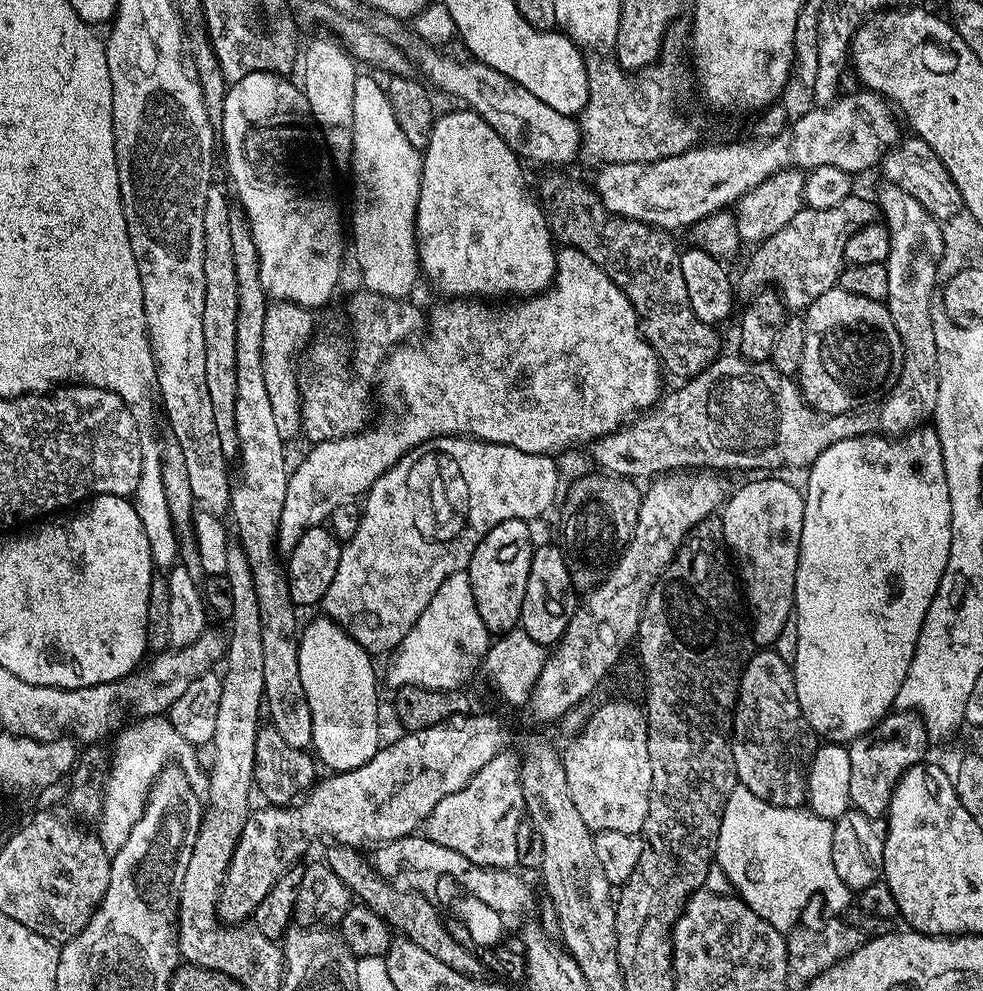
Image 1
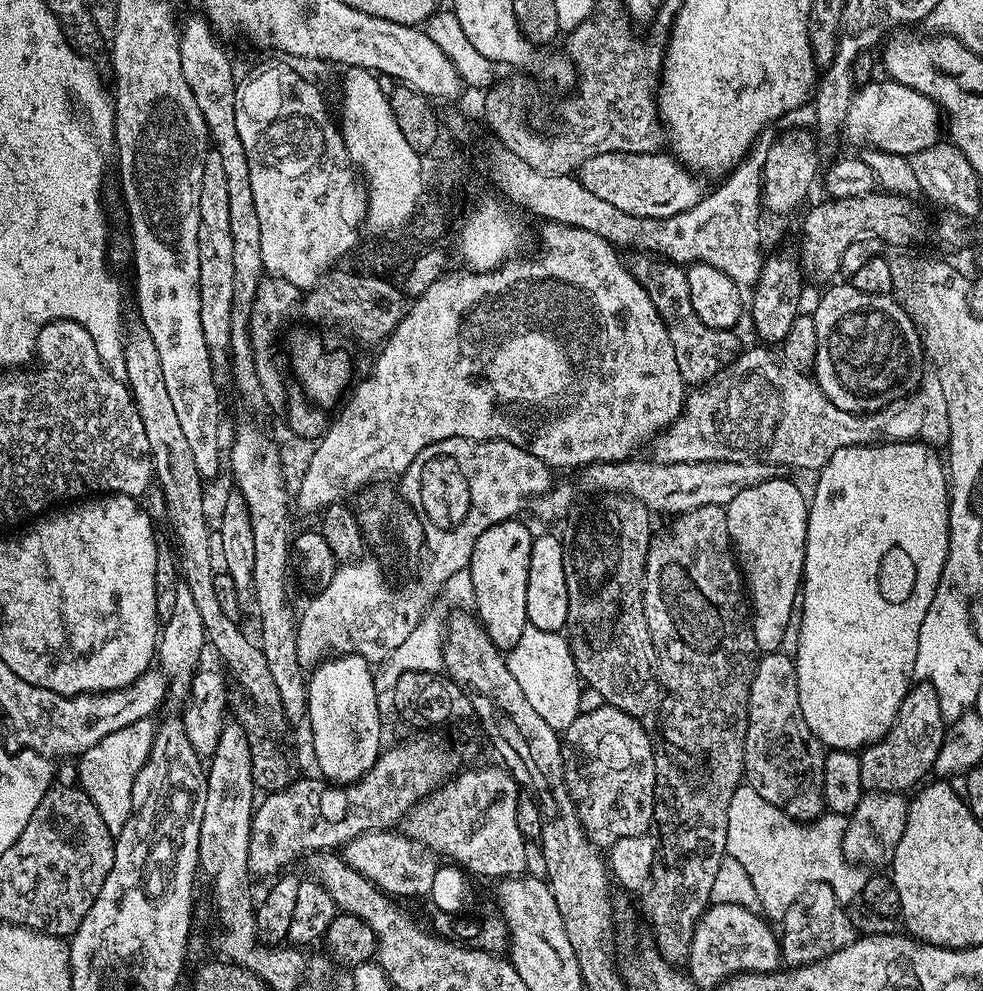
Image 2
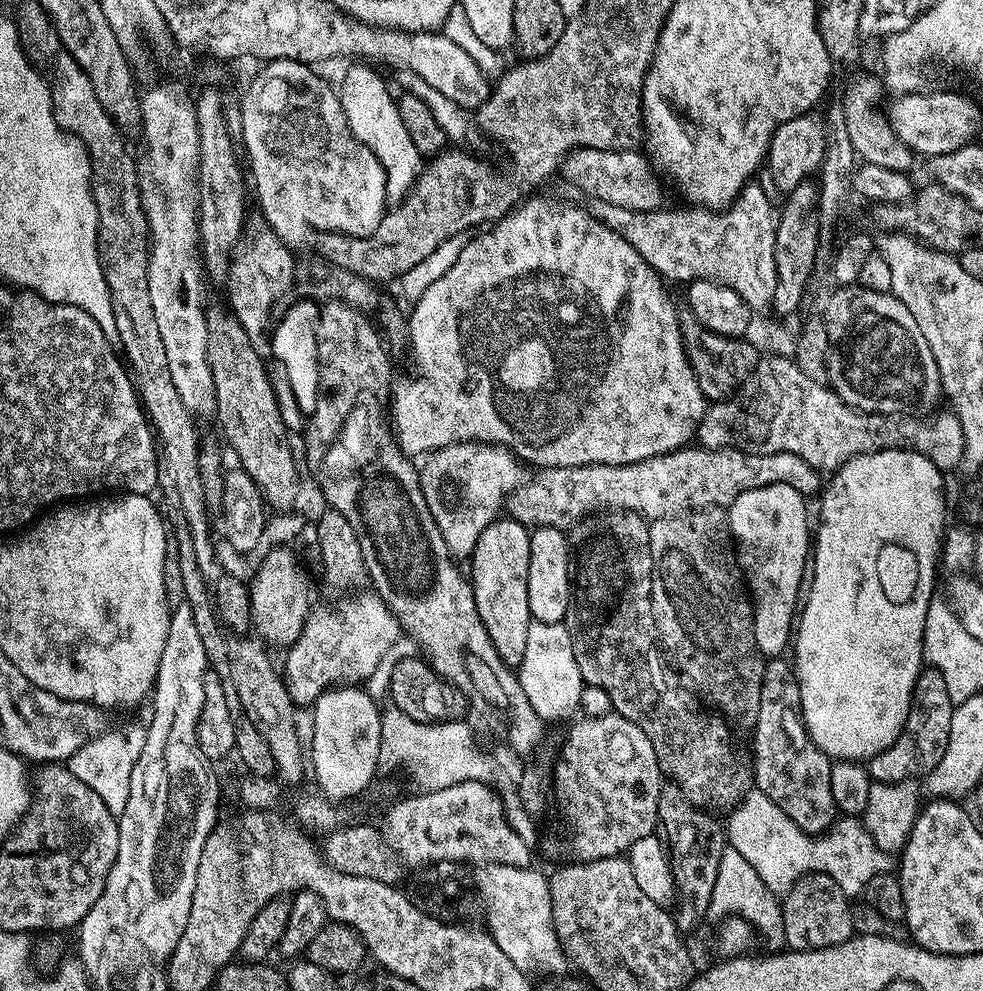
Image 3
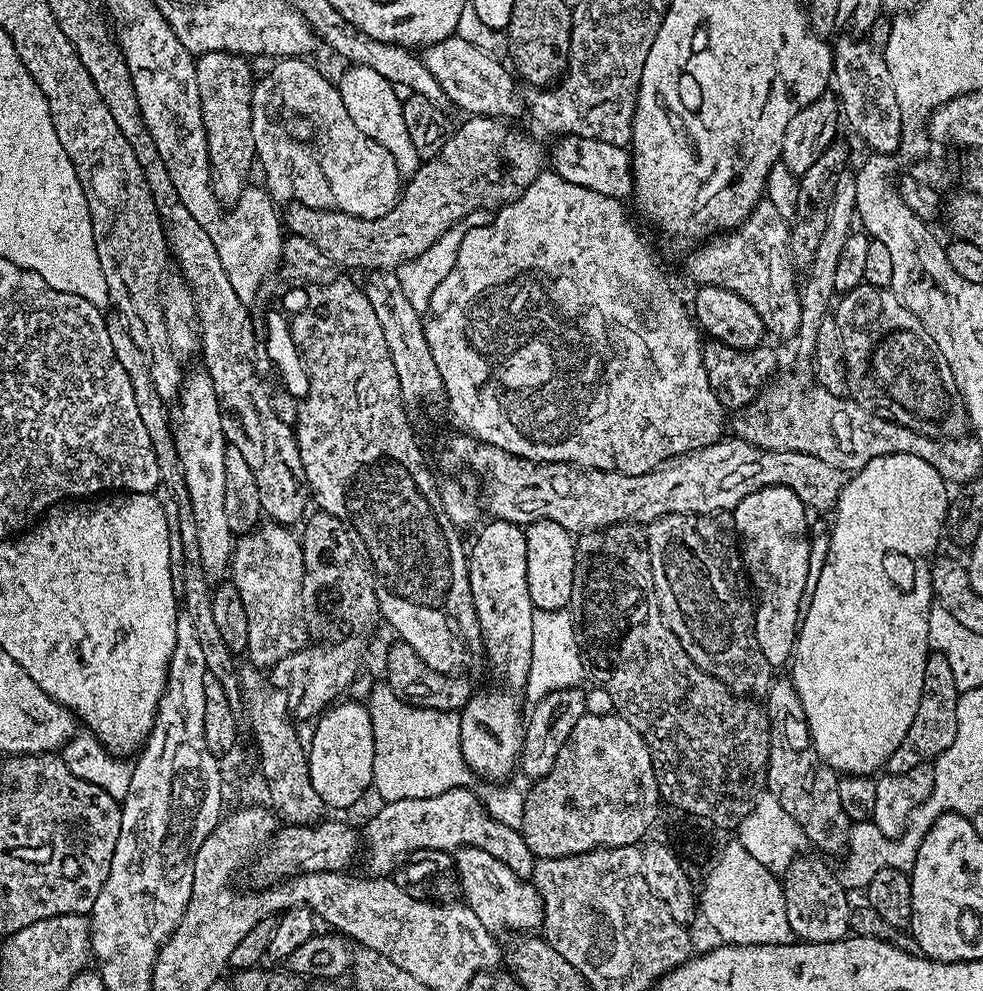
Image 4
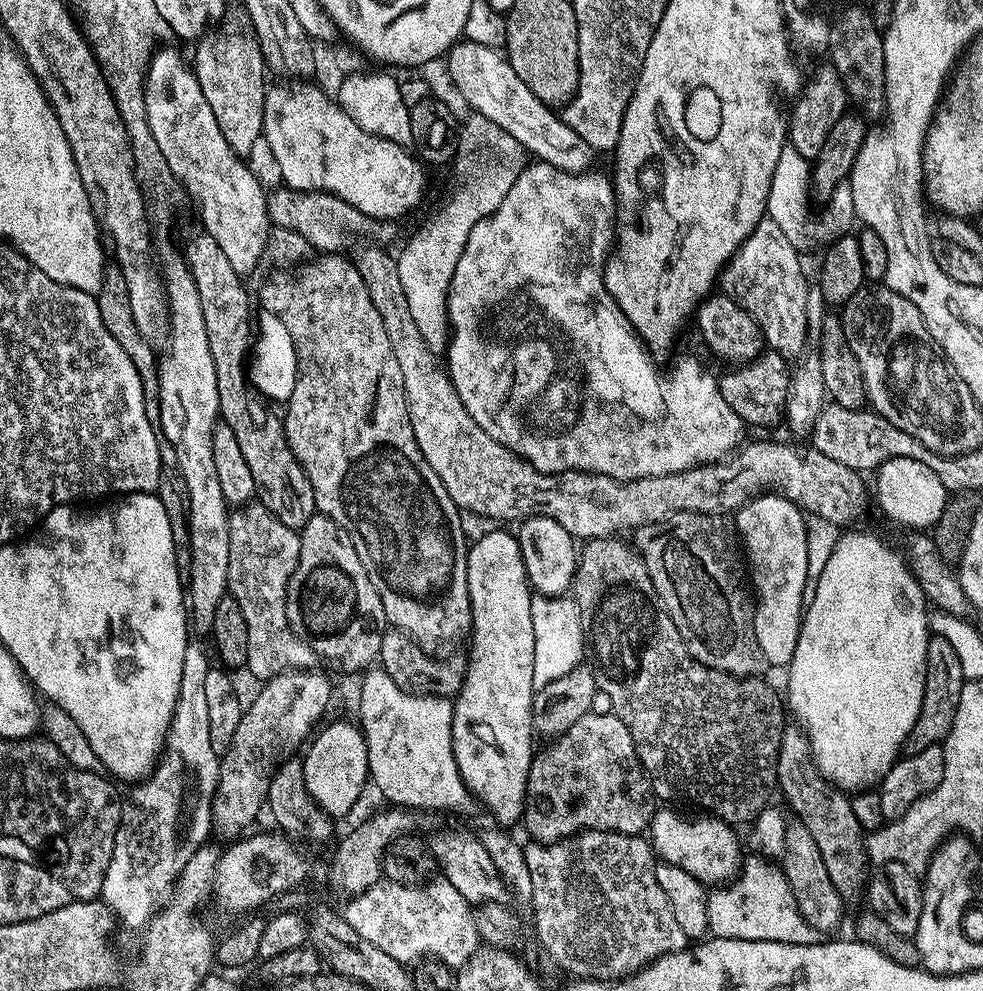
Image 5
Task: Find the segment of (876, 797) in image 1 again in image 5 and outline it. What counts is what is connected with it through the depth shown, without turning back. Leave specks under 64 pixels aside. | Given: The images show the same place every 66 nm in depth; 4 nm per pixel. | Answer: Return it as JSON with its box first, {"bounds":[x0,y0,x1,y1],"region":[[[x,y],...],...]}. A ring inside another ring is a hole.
{"bounds":[902,634,964,756],"region":[[[935,634],[929,635],[926,646],[926,682],[922,694],[922,710],[918,710],[918,722],[914,722],[914,727],[902,746],[903,755],[913,756],[926,750],[926,746],[943,745],[944,739],[954,726],[954,714],[958,714],[958,698],[962,698],[964,681],[962,666],[958,663],[958,654],[950,646],[950,642]]]}

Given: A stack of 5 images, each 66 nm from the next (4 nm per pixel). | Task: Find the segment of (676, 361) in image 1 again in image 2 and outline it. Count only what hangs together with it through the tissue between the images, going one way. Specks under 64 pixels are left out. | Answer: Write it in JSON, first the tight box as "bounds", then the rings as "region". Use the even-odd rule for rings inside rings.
{"bounds":[630,254,742,386],"region":[[[640,254],[635,257],[636,261],[631,261],[630,267],[632,275],[636,277],[637,282],[646,290],[646,294],[650,298],[650,302],[654,302],[657,314],[664,321],[664,325],[668,327],[668,337],[670,338],[670,346],[674,346],[674,358],[678,362],[678,374],[682,374],[685,385],[699,386],[707,384],[721,372],[721,370],[732,363],[741,351],[742,345],[735,335],[735,331],[726,328],[711,328],[706,326],[706,322],[702,322],[698,318],[698,314],[694,314],[694,306],[690,306],[690,282],[688,281],[688,273],[679,264],[673,264],[670,260],[663,258],[653,258],[648,254]]]}

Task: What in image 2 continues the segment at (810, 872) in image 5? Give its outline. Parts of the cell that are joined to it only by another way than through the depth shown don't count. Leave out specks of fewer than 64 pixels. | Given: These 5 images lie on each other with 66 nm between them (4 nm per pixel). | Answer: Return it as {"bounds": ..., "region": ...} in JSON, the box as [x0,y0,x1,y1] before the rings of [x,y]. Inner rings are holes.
{"bounds":[779,884,858,968],"region":[[[811,884],[786,910],[782,921],[784,936],[779,937],[780,959],[787,967],[801,968],[818,962],[858,939],[847,911],[828,884]]]}

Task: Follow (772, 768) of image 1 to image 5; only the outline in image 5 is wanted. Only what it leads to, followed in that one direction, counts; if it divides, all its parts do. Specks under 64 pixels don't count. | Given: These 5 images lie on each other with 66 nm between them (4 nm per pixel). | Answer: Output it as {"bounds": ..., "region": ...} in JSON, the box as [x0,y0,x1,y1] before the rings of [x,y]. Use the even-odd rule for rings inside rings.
{"bounds":[776,726,870,902],"region":[[[788,726],[784,729],[776,759],[776,783],[779,795],[781,792],[785,802],[792,807],[791,815],[800,820],[806,830],[810,830],[818,851],[822,853],[822,862],[826,862],[830,882],[834,882],[838,894],[845,902],[852,902],[866,888],[864,867],[870,864],[866,836],[858,818],[854,818],[851,799],[817,770],[810,742],[799,727]]]}

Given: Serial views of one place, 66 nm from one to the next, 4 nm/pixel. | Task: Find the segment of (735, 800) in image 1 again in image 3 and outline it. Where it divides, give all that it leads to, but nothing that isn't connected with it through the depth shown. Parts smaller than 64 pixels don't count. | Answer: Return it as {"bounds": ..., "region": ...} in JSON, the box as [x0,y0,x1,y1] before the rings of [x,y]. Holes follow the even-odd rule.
{"bounds":[727,790,894,898],"region":[[[753,790],[731,809],[728,818],[727,843],[738,850],[754,870],[758,870],[758,878],[762,878],[775,894],[787,894],[803,876],[821,872],[834,878],[845,896],[856,898],[859,892],[861,895],[867,889],[874,874],[892,872],[894,868],[893,853],[883,852],[870,838],[863,819],[855,816],[841,815],[827,832],[811,836],[803,832],[773,800],[766,798],[766,794]]]}

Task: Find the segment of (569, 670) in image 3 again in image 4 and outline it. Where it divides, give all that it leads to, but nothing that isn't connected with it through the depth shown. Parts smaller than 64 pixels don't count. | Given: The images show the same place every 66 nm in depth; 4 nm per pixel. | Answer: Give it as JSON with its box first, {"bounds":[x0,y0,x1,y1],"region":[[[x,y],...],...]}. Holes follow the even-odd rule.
{"bounds":[523,611,586,702],"region":[[[534,611],[534,642],[530,646],[530,674],[523,690],[529,701],[535,702],[558,690],[577,687],[580,675],[585,675],[586,661],[580,650],[578,624],[571,611]]]}

